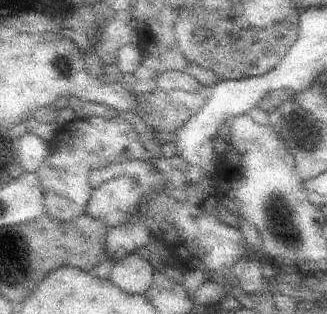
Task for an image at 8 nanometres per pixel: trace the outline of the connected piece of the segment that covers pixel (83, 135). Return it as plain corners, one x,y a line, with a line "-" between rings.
120,113
106,118
89,116
62,123
52,143
55,143
55,148
37,174
44,192
45,214
65,222
76,221
76,218
87,213
89,199
94,193
89,182
92,169
100,169
116,161
136,159
148,163
151,159
150,153
138,141
129,117

